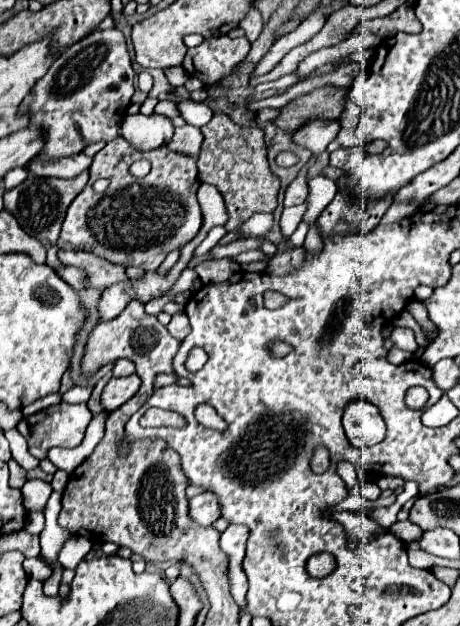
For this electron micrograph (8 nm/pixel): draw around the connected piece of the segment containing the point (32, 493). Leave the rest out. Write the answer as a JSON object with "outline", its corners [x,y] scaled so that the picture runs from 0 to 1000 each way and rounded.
{"outline":[[[57,767],[57,773],[48,776],[48,789],[52,789],[52,808],[61,808],[61,818],[74,815],[91,815],[113,789],[113,780],[104,770],[96,767]]]}

